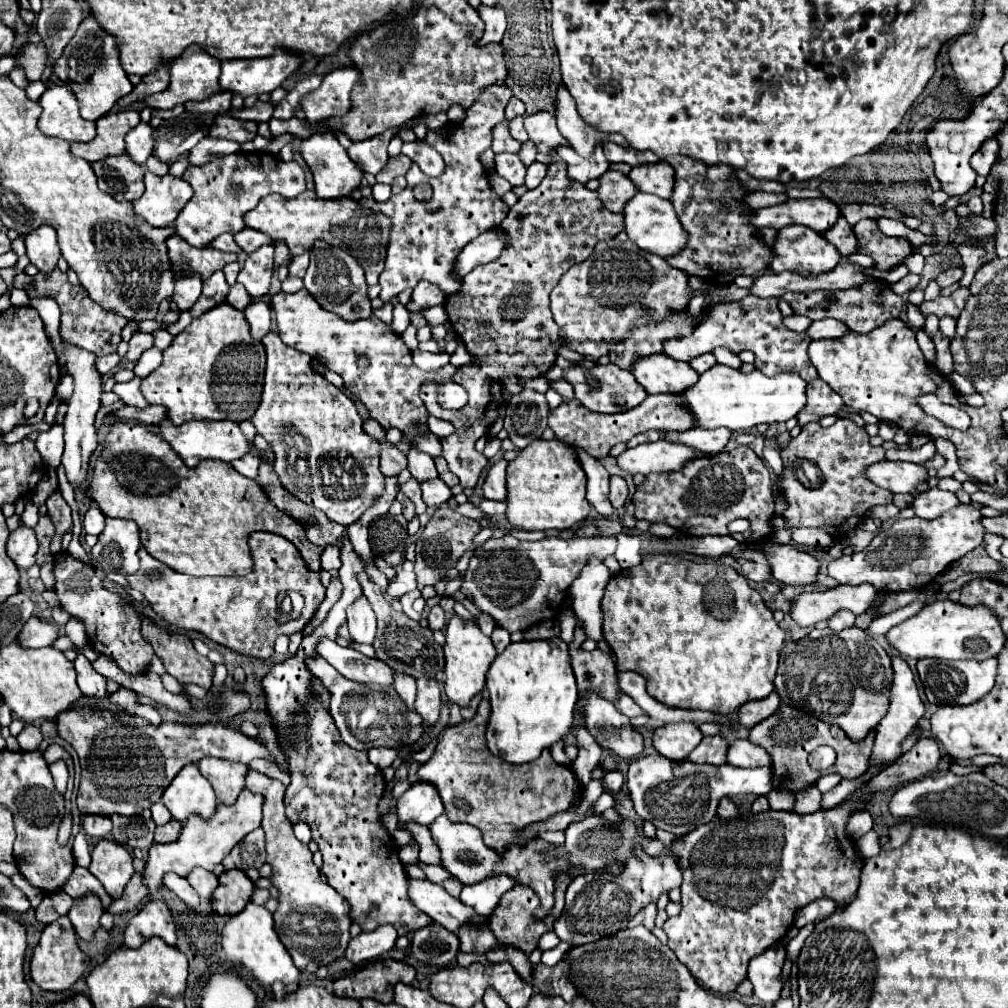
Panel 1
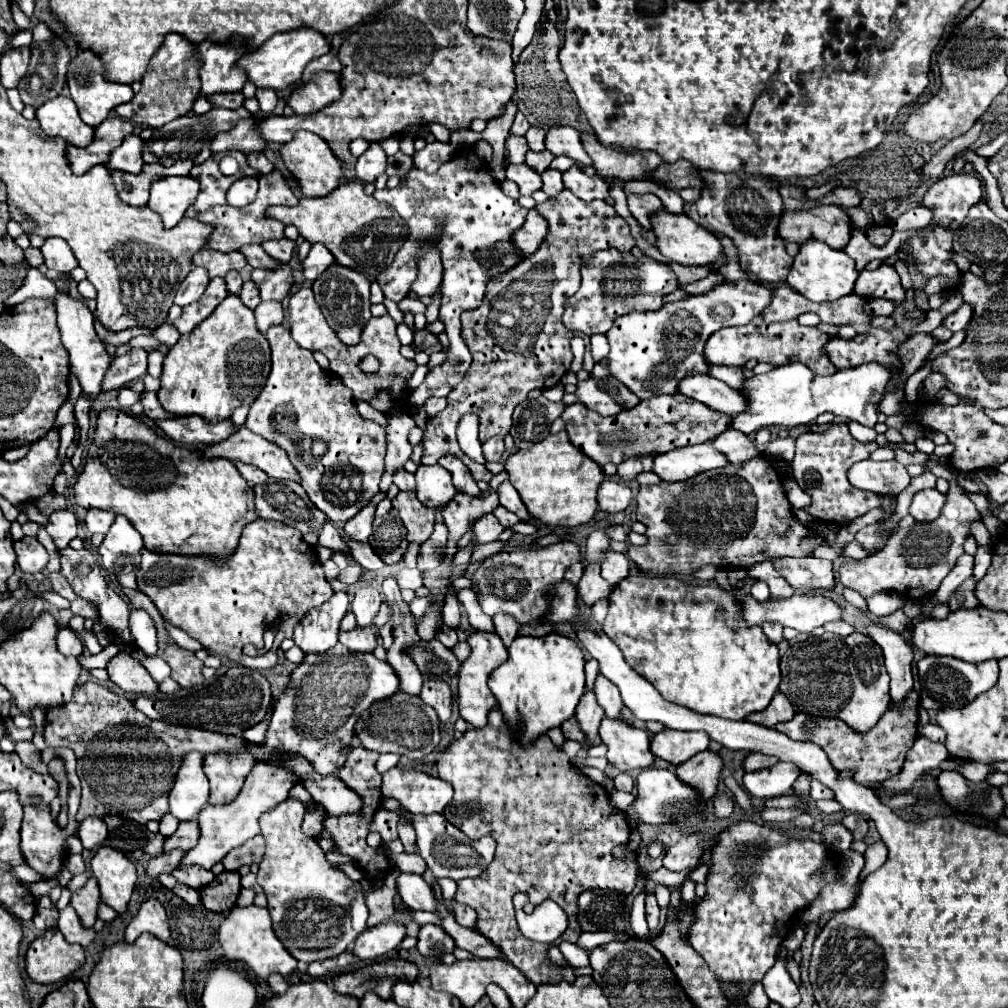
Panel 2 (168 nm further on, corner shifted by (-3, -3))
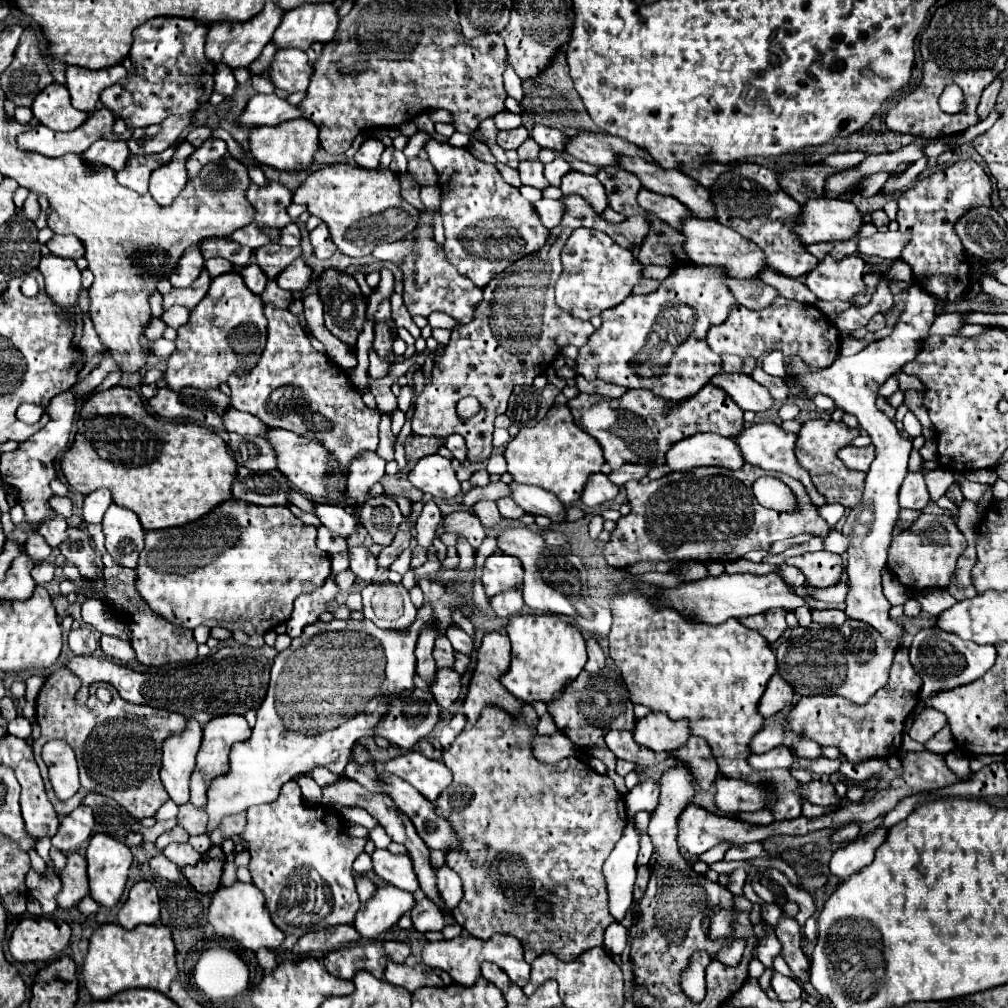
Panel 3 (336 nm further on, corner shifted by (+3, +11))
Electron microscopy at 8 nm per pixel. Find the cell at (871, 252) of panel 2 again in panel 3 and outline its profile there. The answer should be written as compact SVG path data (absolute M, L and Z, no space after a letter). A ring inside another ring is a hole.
M877 232L869 238L859 240L859 254L863 256L879 256L885 260L897 260L901 256L901 250L905 242L909 240L909 234L901 232Z

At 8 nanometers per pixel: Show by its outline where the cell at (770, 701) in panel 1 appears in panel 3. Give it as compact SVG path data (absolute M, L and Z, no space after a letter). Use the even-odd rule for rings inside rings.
M775 674L769 680L769 684L765 688L765 694L759 700L759 714L763 718L769 718L769 716L781 712L783 708L791 706L793 704L793 698L795 698L793 688L779 674Z

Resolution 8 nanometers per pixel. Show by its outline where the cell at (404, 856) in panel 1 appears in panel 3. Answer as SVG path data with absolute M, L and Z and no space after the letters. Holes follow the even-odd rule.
M373 758L369 762L369 766L357 766L357 762L349 762L345 768L345 776L359 782L361 786L365 786L369 792L377 792L377 794L385 794L385 786L377 782L377 774L373 770Z

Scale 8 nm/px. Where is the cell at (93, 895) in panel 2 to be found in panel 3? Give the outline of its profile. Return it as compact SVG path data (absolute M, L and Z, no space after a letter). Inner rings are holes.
M69 852L67 854L69 862L67 866L59 872L59 878L63 882L63 890L57 898L61 908L73 908L89 894L89 884L87 884L87 860L79 852Z

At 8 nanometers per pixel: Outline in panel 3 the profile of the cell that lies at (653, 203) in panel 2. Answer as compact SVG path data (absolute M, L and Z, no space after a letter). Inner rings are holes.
M645 188L639 190L637 202L645 212L657 216L659 220L663 220L665 224L669 224L675 230L677 230L677 222L681 222L681 214L687 214L687 208L677 198L665 196L665 194L655 194Z

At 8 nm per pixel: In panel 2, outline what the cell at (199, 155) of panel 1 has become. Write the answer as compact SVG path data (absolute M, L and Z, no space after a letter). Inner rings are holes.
M261 118L253 120L241 120L235 124L235 128L221 132L211 140L211 150L217 152L229 152L229 150L239 150L243 154L249 152L261 152L265 148L265 140L259 140L259 132L255 132L255 124L259 124Z

